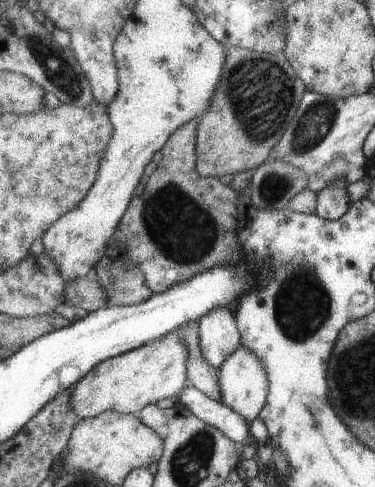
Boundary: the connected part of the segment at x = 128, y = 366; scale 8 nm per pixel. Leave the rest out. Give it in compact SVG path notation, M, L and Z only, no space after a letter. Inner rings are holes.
M168 336L154 339L128 352L97 362L89 373L72 389L72 408L80 418L92 418L105 410L134 414L147 404L176 396L187 384L185 365L187 346L179 339Z

